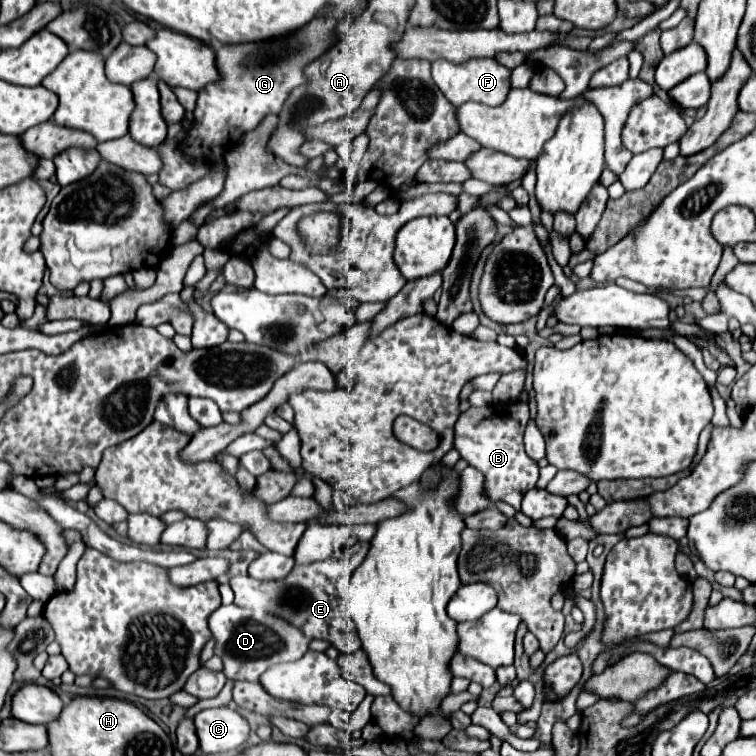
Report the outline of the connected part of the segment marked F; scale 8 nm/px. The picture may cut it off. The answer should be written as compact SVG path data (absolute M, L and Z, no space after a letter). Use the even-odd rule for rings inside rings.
M438 59L438 61L432 61L432 79L454 107L460 107L468 101L498 107L506 101L506 95L512 89L510 69L500 65L496 59L472 59L470 63L462 63L462 65L450 63L446 59Z

